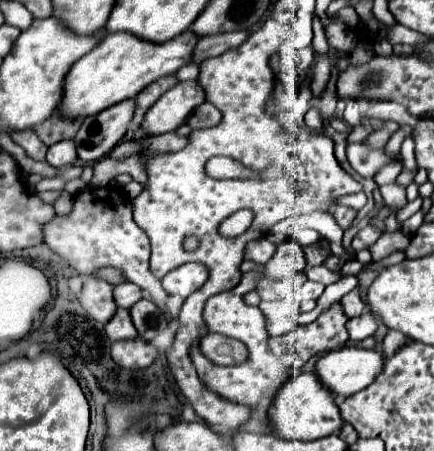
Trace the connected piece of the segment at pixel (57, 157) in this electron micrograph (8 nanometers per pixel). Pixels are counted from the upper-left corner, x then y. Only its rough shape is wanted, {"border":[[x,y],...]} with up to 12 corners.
{"border":[[62,140],[48,148],[48,164],[64,168],[76,162],[76,146]]}

